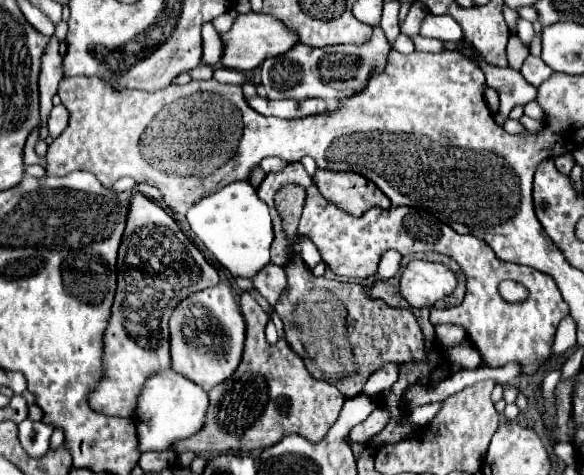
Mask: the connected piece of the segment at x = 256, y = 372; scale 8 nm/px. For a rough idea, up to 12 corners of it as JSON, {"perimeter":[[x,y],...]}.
{"perimeter":[[248,293],[242,363],[176,453],[320,443],[344,405]]}

